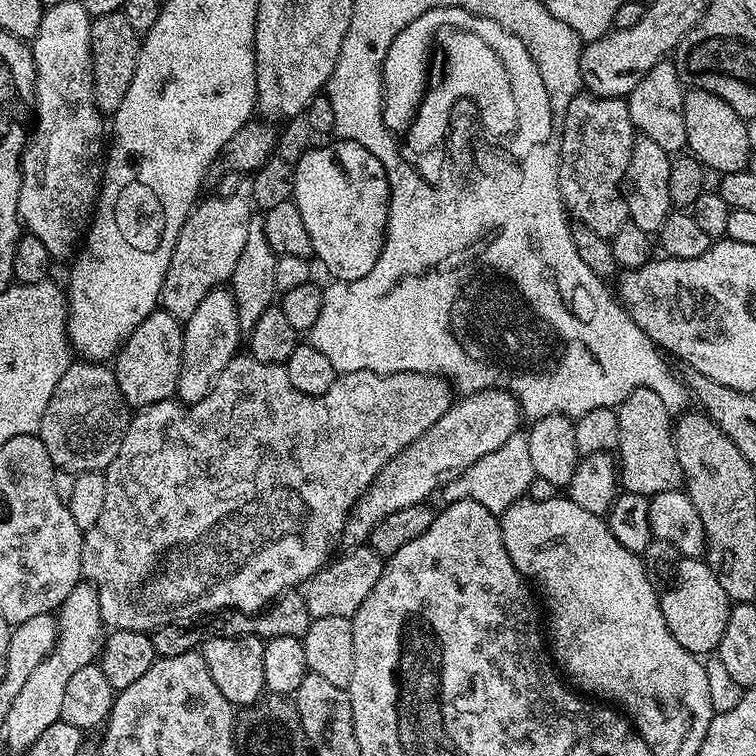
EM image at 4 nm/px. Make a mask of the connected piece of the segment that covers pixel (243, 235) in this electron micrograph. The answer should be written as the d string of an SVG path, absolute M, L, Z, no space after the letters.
M242 178L234 194L214 196L197 203L179 232L166 278L163 279L160 291L163 311L178 321L188 320L210 290L225 285L231 279L238 257L246 246L254 207L253 182L250 178Z

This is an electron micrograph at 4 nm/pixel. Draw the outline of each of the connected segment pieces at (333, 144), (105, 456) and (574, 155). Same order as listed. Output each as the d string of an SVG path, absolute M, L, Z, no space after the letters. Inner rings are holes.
M333 139L326 146L311 148L302 154L296 167L292 194L298 214L302 214L306 234L310 234L315 259L324 263L325 270L333 276L331 279L347 282L366 278L382 254L384 235L388 232L388 179L386 170L382 170L382 162L378 162L378 158L374 158L366 146L358 146L358 142Z
M77 359L62 374L46 414L40 419L40 440L46 446L53 465L61 472L103 472L114 462L118 446L128 429L130 409L118 390L118 378L107 363Z
M587 90L581 91L566 107L562 123L564 129L558 132L560 198L575 223L584 224L594 230L594 234L610 238L630 220L622 185L628 175L630 154L638 133L632 126L627 99L594 96Z

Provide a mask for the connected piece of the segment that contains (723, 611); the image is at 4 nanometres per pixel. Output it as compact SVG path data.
M680 558L675 561L675 568L676 581L665 592L663 589L659 593L662 618L666 618L666 626L670 634L674 634L678 646L690 650L695 656L707 657L719 649L722 634L726 634L732 604L718 578L714 578L707 559Z

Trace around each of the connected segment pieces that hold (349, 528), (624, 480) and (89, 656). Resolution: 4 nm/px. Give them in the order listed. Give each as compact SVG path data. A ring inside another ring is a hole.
M483 388L481 392L469 392L461 395L448 407L446 414L442 414L442 418L438 418L438 422L434 422L434 426L430 426L430 430L426 430L426 434L422 434L417 440L407 444L398 455L390 458L390 462L386 462L386 466L382 466L382 470L376 475L374 482L365 490L362 498L348 515L348 525L344 527L344 536L352 539L353 545L363 545L367 541L368 535L374 530L374 526L378 522L382 522L382 518L386 518L406 506L425 503L431 492L439 493L445 484L452 479L457 479L468 467L473 466L474 462L478 462L492 450L497 450L498 446L502 446L511 435L521 431L520 420L522 421L520 404L506 388Z
M639 388L630 393L618 406L618 480L623 491L646 497L666 494L666 490L681 490L684 486L682 466L678 466L678 450L672 437L674 416L654 390Z
M81 582L70 590L70 594L60 604L56 616L56 645L51 654L30 673L30 678L22 685L20 691L10 708L10 714L2 721L4 728L4 740L8 748L16 754L22 754L29 748L38 734L46 730L46 726L54 726L54 722L60 719L62 710L62 697L66 691L66 682L82 666L93 663L99 657L102 641L106 635L106 625L102 618L102 610L98 606L98 594L96 587L87 582Z

